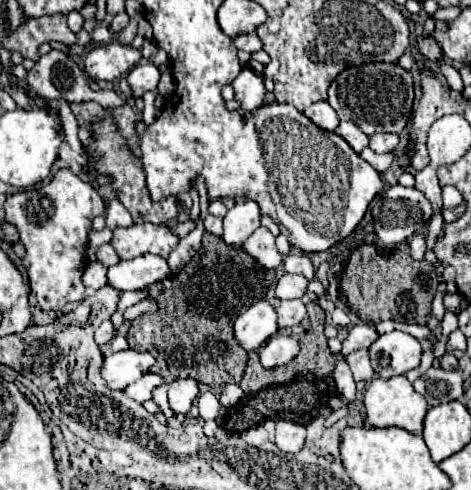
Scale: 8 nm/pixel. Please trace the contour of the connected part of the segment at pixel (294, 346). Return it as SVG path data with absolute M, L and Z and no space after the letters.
M282 338L282 340L270 340L266 346L260 348L262 352L262 366L264 368L274 368L278 364L288 364L294 360L294 356L300 352L300 346L292 338Z

